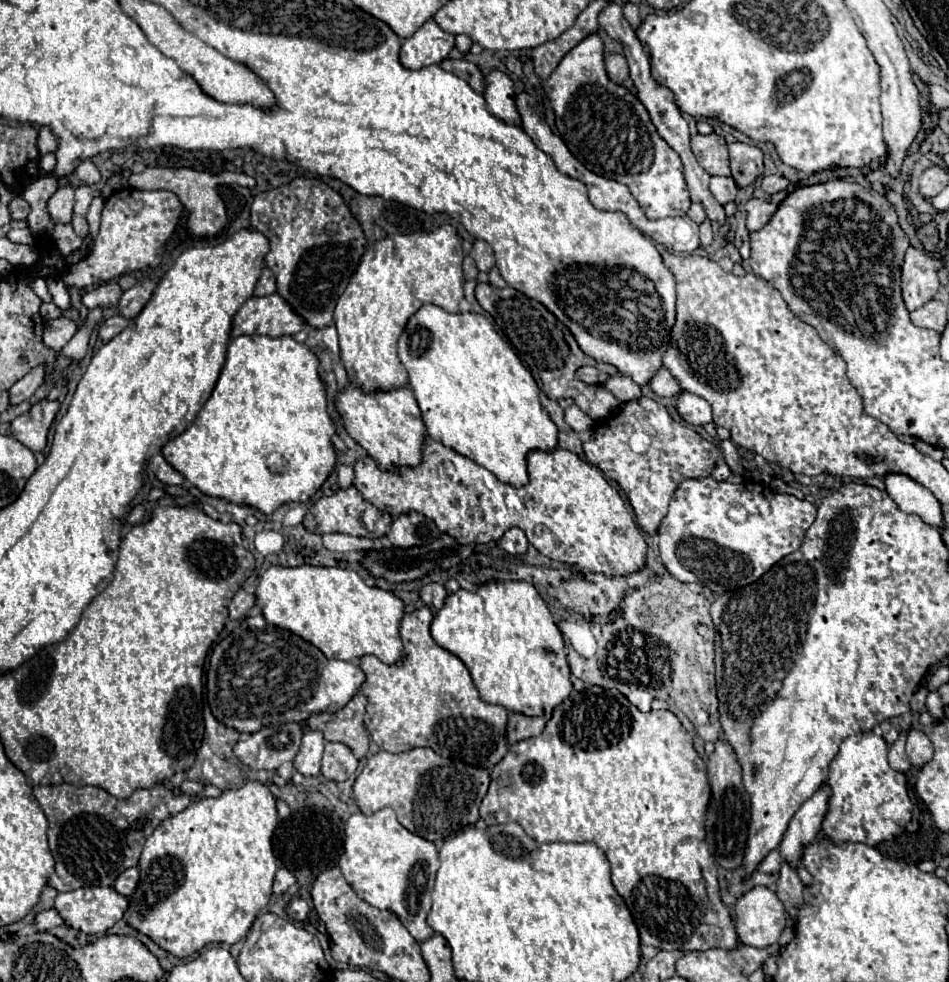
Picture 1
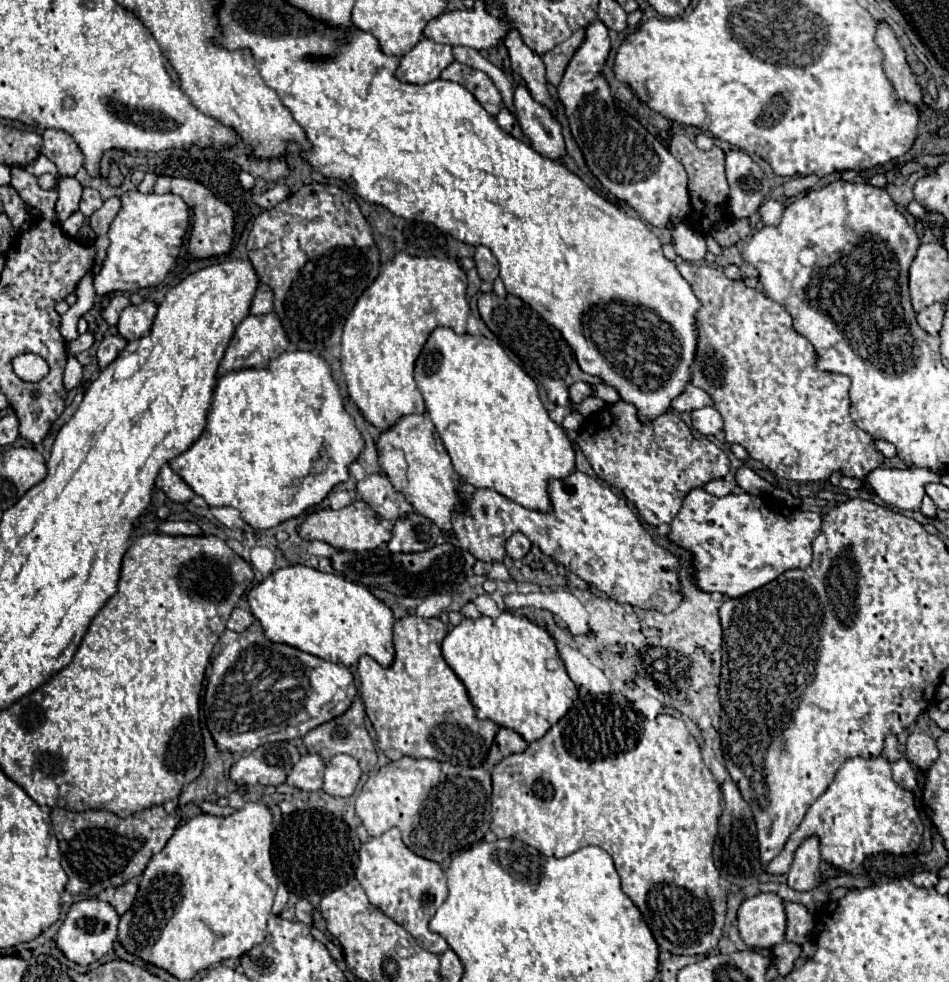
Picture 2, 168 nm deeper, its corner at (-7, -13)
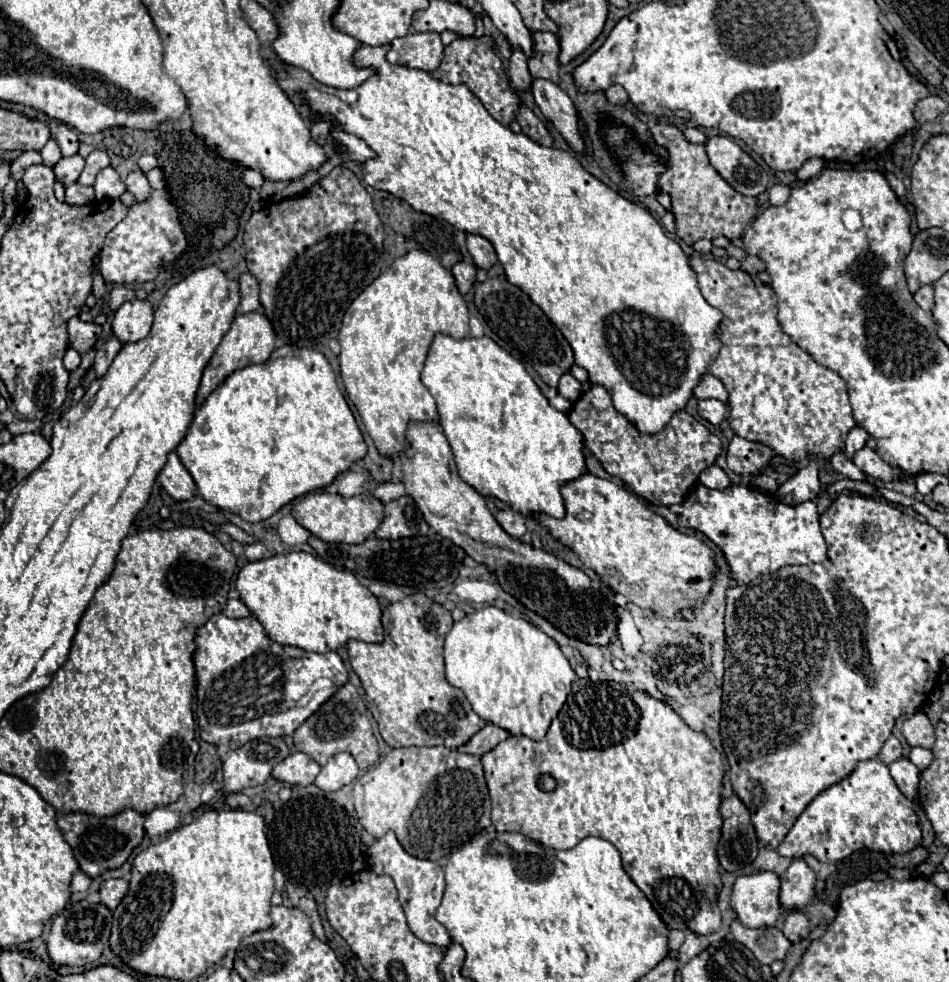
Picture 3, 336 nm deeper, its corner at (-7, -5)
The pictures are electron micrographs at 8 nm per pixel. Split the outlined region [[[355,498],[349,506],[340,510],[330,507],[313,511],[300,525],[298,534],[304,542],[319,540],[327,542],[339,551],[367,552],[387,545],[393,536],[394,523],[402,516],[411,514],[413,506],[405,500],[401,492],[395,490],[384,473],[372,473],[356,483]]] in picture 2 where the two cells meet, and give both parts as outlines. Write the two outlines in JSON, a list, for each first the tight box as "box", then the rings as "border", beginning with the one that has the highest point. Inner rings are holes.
[{"box":[356,473,414,523],"border":[[[372,473],[356,484],[356,498],[369,504],[385,520],[395,523],[402,516],[414,511],[413,506],[405,500],[401,492],[395,490],[384,473]]]},{"box":[298,497,394,553],"border":[[[355,497],[349,506],[344,506],[340,510],[333,510],[328,507],[309,513],[300,525],[298,534],[305,543],[319,540],[327,542],[339,551],[363,553],[387,545],[393,536],[393,528],[394,522],[378,516],[369,504]]]}]

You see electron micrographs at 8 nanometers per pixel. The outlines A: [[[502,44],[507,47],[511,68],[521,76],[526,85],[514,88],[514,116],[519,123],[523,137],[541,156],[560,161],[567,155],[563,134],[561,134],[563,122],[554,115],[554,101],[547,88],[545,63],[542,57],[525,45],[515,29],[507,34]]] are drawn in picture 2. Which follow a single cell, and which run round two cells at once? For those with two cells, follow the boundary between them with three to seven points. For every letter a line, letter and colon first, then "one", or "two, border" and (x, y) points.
A: two, border (525, 86), (536, 101), (553, 111)

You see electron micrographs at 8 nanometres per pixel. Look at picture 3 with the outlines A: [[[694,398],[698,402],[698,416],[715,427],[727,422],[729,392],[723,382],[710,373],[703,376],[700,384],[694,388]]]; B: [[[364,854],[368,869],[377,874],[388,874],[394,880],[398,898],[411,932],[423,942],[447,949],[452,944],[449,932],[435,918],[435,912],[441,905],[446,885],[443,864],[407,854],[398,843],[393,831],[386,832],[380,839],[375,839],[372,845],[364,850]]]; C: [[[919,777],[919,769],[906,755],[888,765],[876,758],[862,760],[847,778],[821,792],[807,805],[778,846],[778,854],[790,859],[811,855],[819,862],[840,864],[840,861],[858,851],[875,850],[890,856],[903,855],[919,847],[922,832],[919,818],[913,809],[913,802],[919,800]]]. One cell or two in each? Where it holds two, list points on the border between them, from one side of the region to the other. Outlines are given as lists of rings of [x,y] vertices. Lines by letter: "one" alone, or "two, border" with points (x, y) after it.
A: two, border (697, 400), (699, 398), (716, 398), (727, 403)
B: one
C: two, border (888, 765), (888, 772), (892, 780), (898, 789), (912, 802)

